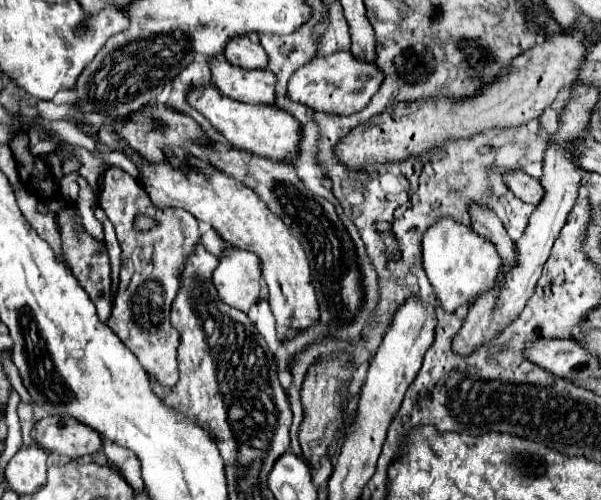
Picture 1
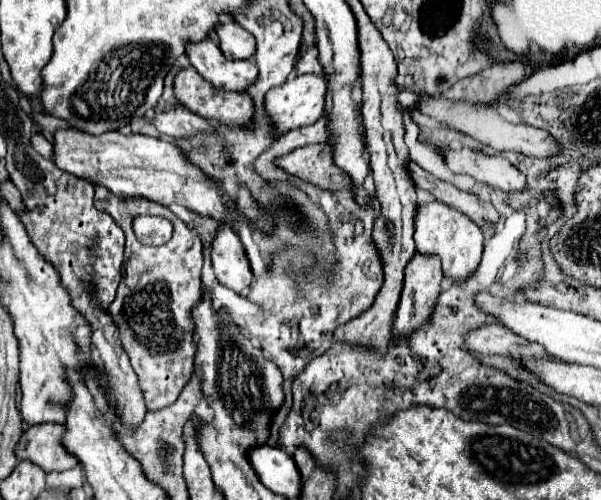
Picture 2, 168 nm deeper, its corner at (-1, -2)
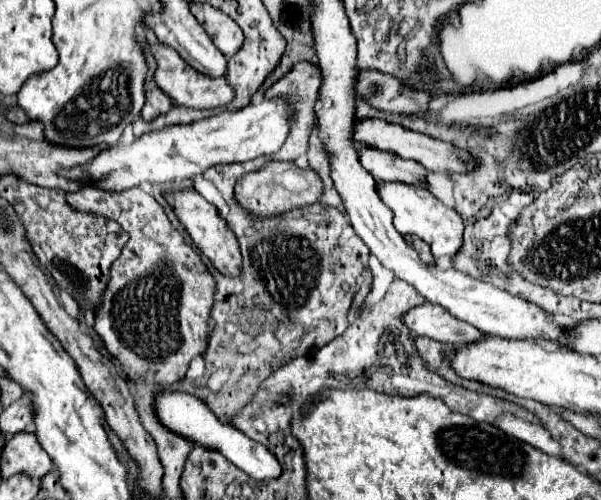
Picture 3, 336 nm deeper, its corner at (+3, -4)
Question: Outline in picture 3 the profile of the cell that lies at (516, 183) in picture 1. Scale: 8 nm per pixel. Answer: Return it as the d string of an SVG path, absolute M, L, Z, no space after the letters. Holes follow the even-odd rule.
M375 118L357 120L355 126L353 126L353 140L355 142L365 142L365 144L377 148L377 150L393 152L393 154L397 154L401 158L415 160L415 162L423 164L427 170L433 170L433 172L467 172L475 164L471 154L465 152L465 150L453 148L451 144L435 140L435 138L429 138L429 136L425 136L421 132L407 130L407 128L399 126L399 124L389 124L385 120L375 120Z

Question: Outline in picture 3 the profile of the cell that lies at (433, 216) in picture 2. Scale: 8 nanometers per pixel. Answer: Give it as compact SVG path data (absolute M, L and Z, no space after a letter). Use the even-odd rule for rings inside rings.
M383 182L377 184L377 194L385 206L395 212L395 228L399 234L415 234L431 246L433 256L453 256L461 248L463 240L463 220L453 210L439 202L429 190L417 188L403 182Z

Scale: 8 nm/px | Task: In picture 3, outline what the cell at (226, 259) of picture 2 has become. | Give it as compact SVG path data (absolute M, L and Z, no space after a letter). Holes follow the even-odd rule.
M191 188L181 190L181 192L169 192L169 194L165 194L165 200L173 208L177 220L183 224L183 228L187 230L187 234L191 236L195 246L215 264L215 268L221 274L235 276L241 272L241 252L239 252L237 238L233 236L227 222L221 218L221 214L217 212L217 208L213 204L209 204L201 194L197 194Z

